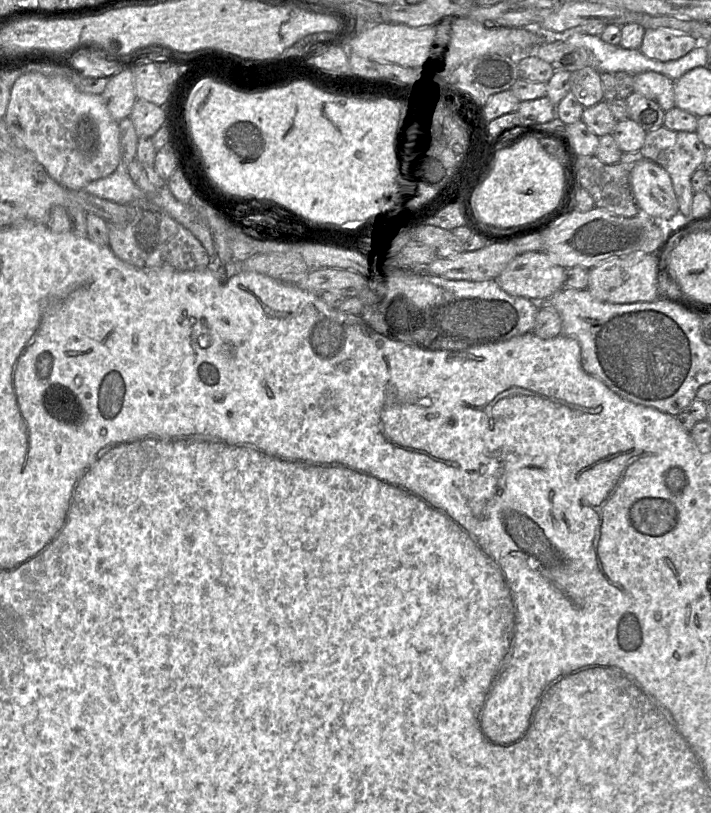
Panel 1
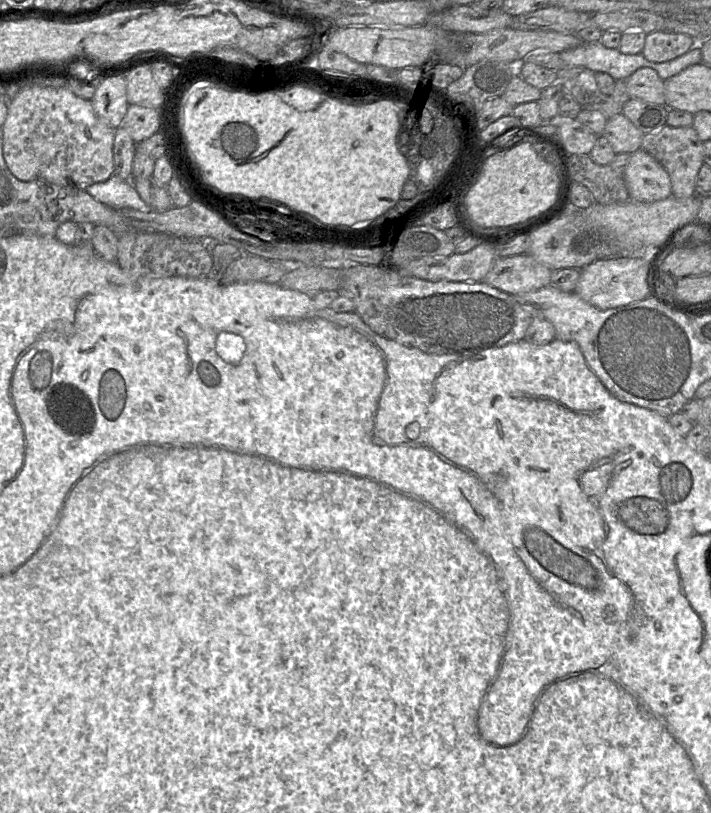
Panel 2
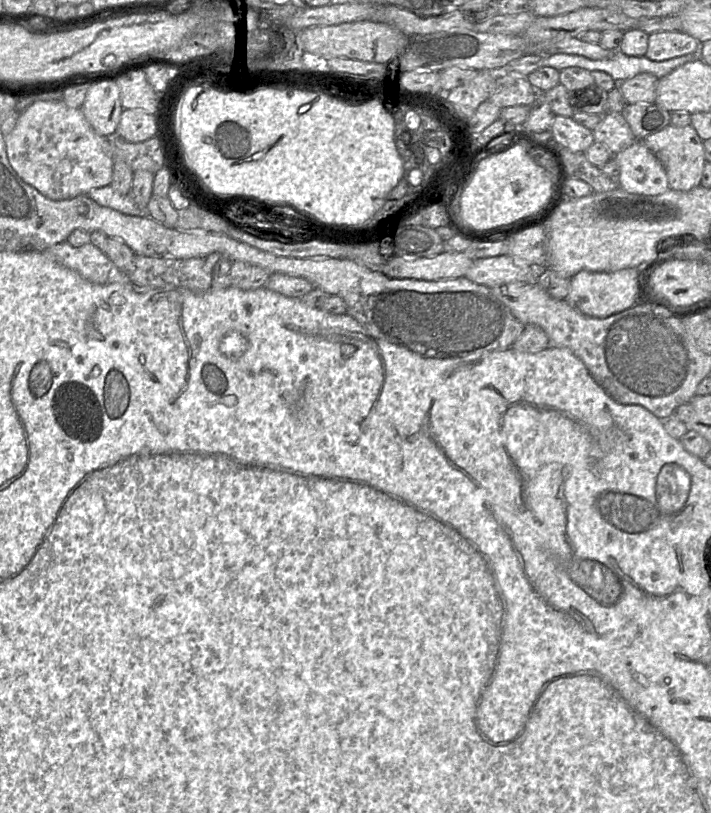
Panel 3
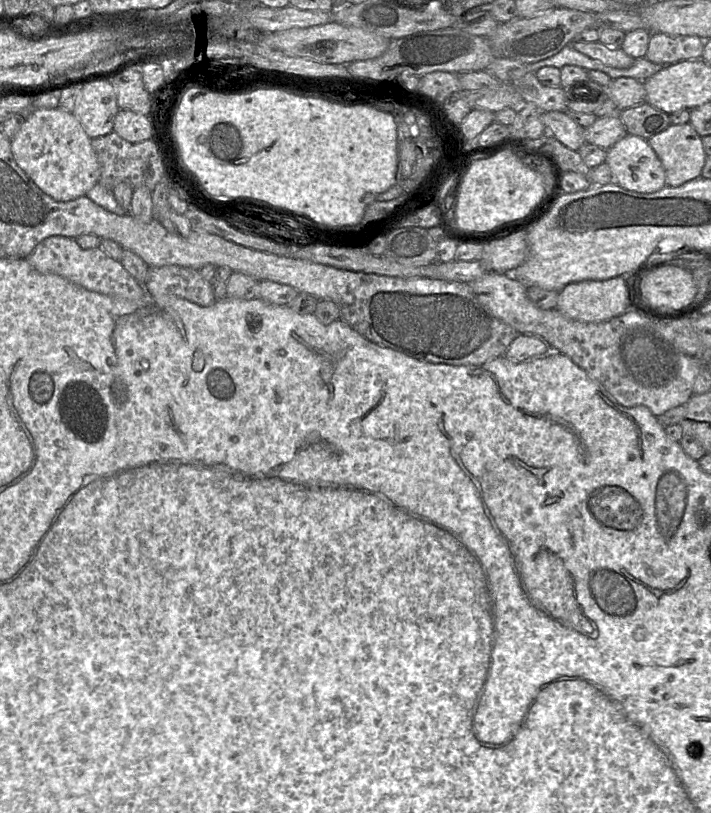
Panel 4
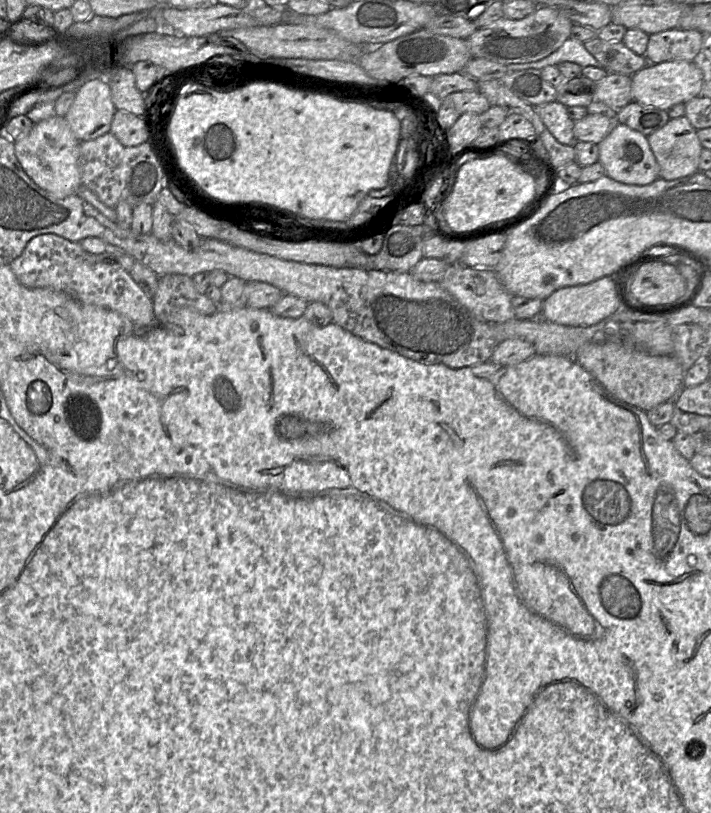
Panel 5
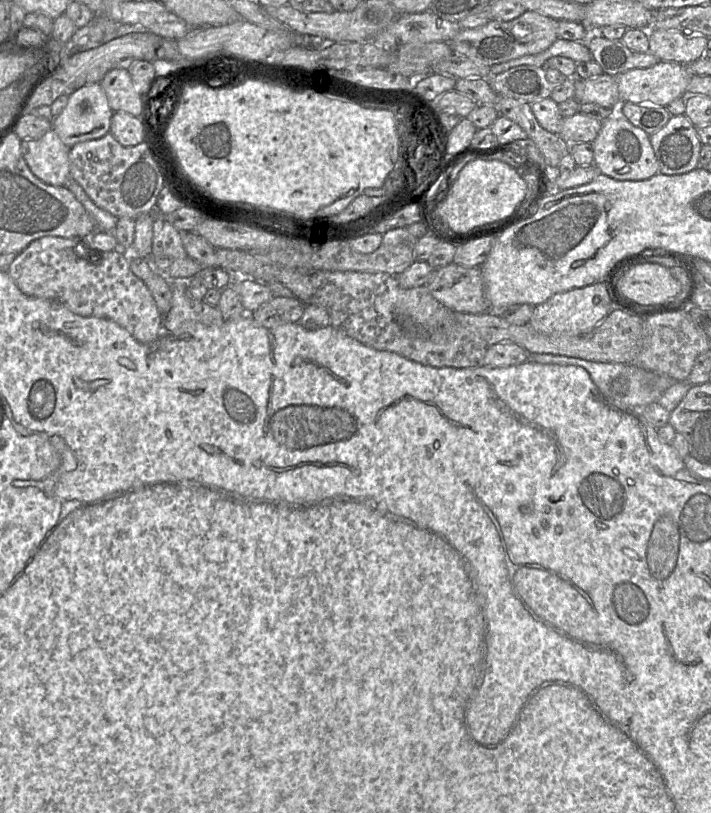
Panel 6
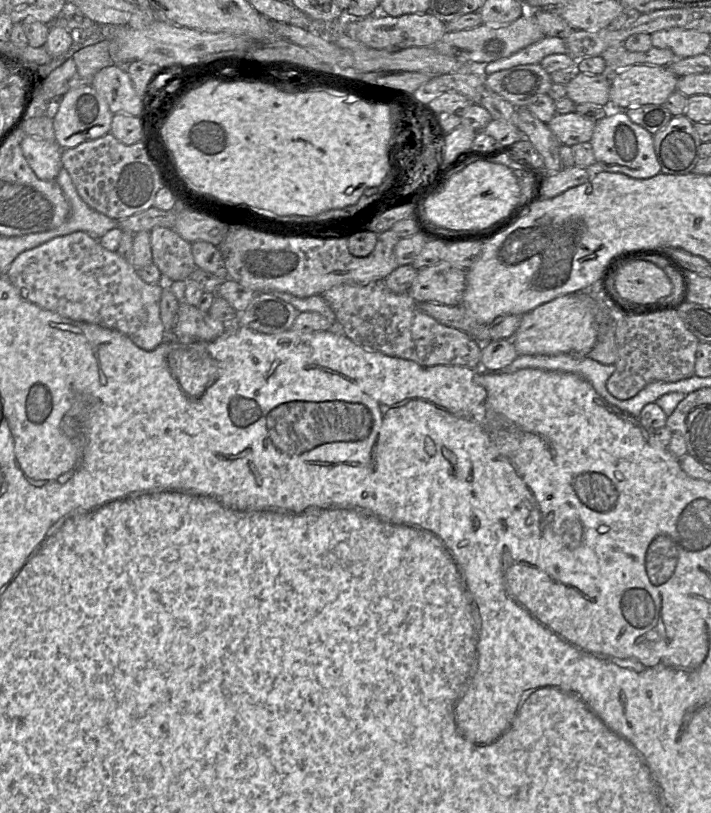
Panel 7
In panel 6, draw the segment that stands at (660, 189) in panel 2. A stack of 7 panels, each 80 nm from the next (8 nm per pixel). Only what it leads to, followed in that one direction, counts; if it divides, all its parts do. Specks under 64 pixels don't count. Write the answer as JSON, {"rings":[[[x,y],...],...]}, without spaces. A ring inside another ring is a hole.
{"rings":[[[616,113],[602,120],[601,129],[592,142],[594,164],[600,173],[615,180],[637,181],[651,178],[659,172],[659,165],[649,137],[645,131]]]}

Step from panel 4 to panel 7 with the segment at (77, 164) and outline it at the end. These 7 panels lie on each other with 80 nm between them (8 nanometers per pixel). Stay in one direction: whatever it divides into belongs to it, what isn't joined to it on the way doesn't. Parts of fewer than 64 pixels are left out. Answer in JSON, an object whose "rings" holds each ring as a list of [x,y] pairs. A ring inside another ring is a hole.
{"rings":[[[25,136],[22,141],[23,155],[37,175],[42,180],[55,180],[61,165],[62,148],[55,141]]]}

